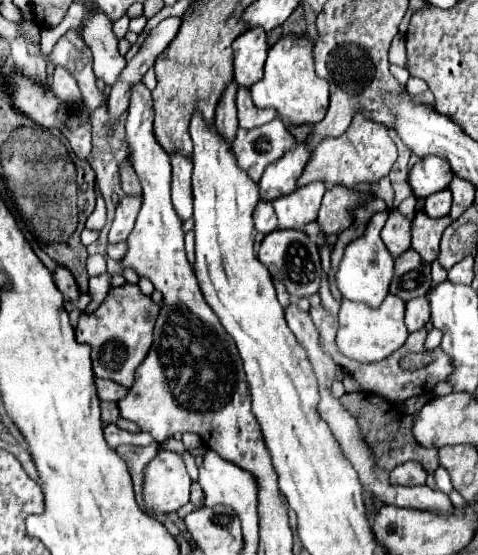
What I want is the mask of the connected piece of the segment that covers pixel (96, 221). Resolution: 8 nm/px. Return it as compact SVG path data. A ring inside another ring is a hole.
M95 181L95 193L96 193L96 206L94 211L87 218L85 227L91 230L101 230L107 220L106 206L104 198L99 190L99 186Z

